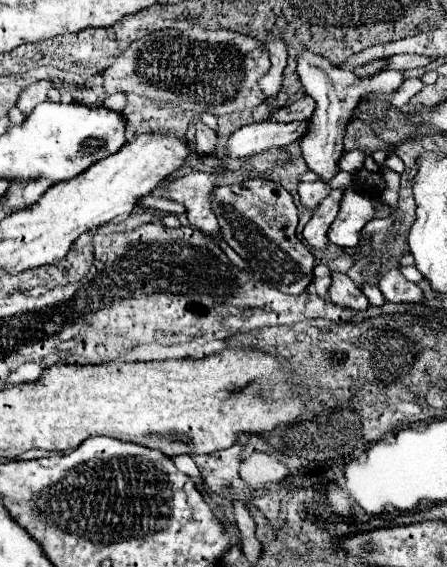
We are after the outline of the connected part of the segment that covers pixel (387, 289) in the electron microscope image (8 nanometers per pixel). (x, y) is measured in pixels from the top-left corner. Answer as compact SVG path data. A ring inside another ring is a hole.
M398 267L388 269L380 277L378 287L380 287L382 295L386 297L386 301L394 301L394 303L418 303L422 297L420 287L416 283L406 281Z

